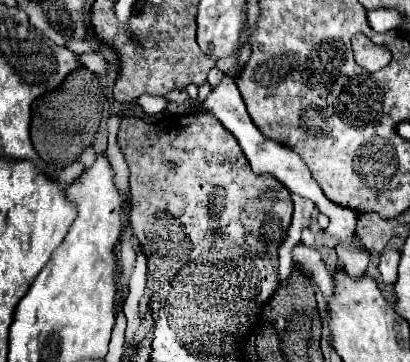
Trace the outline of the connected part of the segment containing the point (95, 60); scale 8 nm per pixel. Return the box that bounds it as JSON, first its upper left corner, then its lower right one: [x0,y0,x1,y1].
[76,52,108,72]

